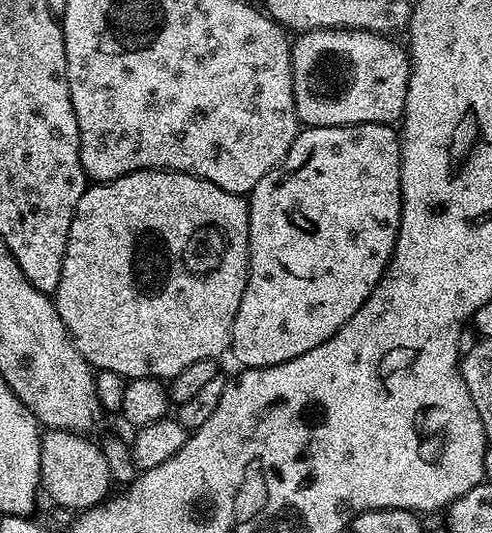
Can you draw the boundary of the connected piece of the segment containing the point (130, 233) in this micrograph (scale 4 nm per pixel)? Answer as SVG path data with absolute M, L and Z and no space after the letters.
M133 170L127 176L116 178L110 182L99 182L96 184L86 185L83 196L79 200L79 204L75 208L75 216L71 220L71 232L67 236L67 248L63 256L63 268L59 276L59 284L55 291L55 301L57 303L57 311L63 320L65 327L69 329L69 335L73 337L75 348L79 348L79 352L85 357L89 365L97 370L106 370L107 372L119 372L126 378L132 380L135 378L159 378L168 380L175 377L179 372L183 372L183 368L188 368L190 364L199 364L199 360L220 359L220 354L230 349L233 344L233 325L235 324L235 316L239 312L239 304L243 300L243 292L247 288L247 280L249 279L249 204L242 195L232 194L223 188L219 188L215 184L211 184L202 178L196 178L190 174L180 174L177 170Z

